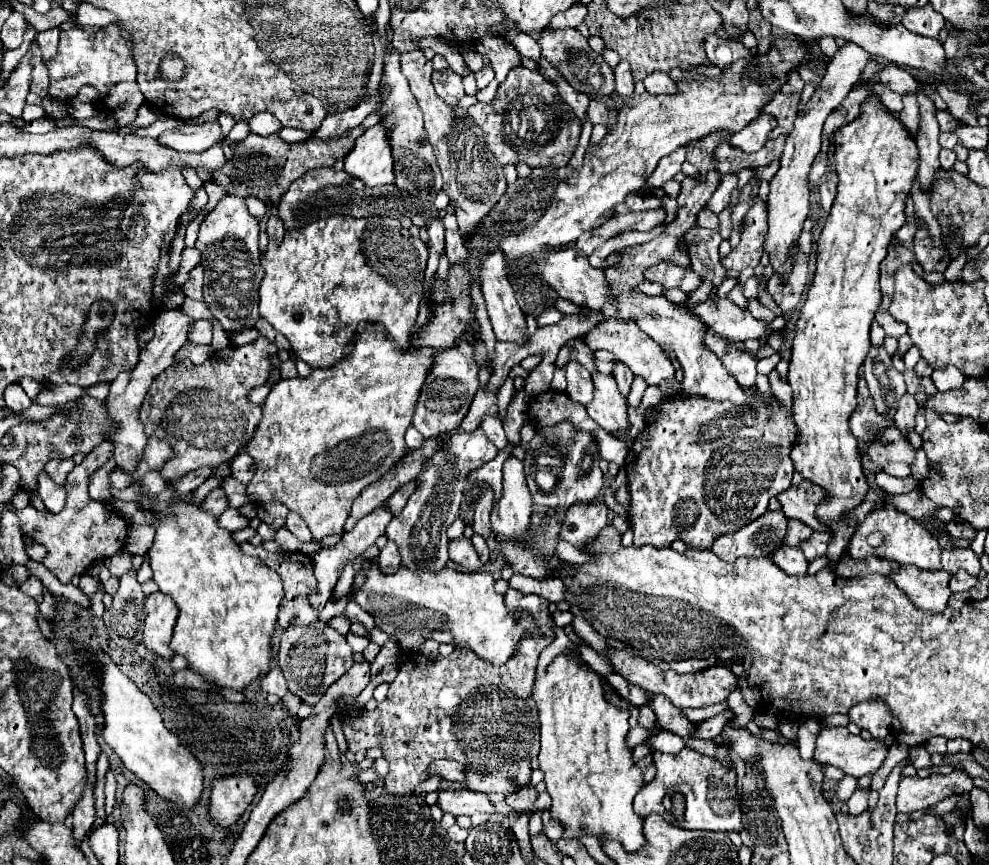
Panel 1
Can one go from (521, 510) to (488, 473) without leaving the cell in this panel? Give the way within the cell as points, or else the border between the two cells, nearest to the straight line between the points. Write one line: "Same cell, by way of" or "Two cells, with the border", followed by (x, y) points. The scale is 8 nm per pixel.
Two cells, with the border (494, 507), (495, 505), (497, 505), (497, 501), (499, 501), (502, 495), (503, 465), (505, 464), (505, 461), (507, 461), (507, 459), (512, 455)

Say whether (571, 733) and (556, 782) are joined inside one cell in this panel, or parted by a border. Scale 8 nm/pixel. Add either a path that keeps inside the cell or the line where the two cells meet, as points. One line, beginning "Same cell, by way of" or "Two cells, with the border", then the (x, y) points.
Same cell, by way of (562, 758)

